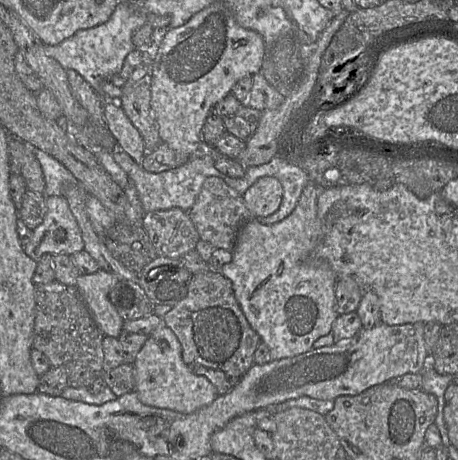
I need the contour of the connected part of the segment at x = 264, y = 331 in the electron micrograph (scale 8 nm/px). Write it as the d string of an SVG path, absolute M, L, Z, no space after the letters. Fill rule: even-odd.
M309 182L293 212L278 223L263 224L259 219L247 222L238 233L232 260L219 270L231 281L235 298L250 326L269 347L271 361L314 349L314 342L331 332L339 316L335 272L327 262L306 263L307 256L322 238L317 198L323 189Z

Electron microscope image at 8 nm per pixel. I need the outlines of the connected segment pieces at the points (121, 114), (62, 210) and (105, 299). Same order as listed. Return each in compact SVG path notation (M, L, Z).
M105 101L104 118L119 147L137 164L142 165L146 149L139 131L134 127L121 106L114 101Z
M45 196L46 214L43 221L33 231L29 242L23 246L24 252L34 261L44 254L72 255L84 250L81 231L64 196Z
M106 270L80 275L76 287L97 327L104 336L121 337L124 320L109 299L109 292L119 278Z

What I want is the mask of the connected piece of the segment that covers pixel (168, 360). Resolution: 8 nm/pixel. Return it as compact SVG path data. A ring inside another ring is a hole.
M165 322L147 338L133 363L135 386L141 403L182 414L191 414L211 404L218 396L214 385L204 376L196 375L182 359L182 348Z

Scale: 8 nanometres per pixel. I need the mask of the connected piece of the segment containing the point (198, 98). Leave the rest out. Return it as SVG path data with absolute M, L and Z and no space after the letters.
M214 2L184 25L168 29L150 72L151 109L162 143L191 154L202 141L202 128L214 105L230 94L241 78L260 71L263 55L262 36L241 27L223 2Z

